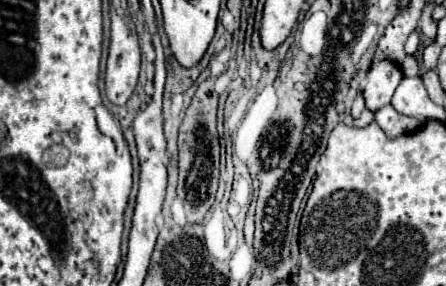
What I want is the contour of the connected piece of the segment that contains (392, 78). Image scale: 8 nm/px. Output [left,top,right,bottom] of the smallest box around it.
[364,60,402,112]

